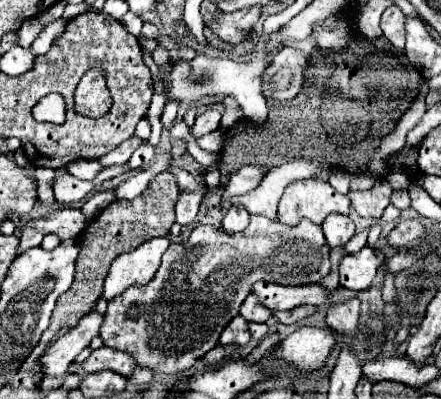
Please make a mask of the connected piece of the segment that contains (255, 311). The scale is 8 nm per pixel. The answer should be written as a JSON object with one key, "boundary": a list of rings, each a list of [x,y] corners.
{"boundary":[[[250,294],[240,308],[240,316],[246,318],[248,322],[266,322],[272,316],[272,310],[260,306],[260,300],[256,298],[256,294]]]}

